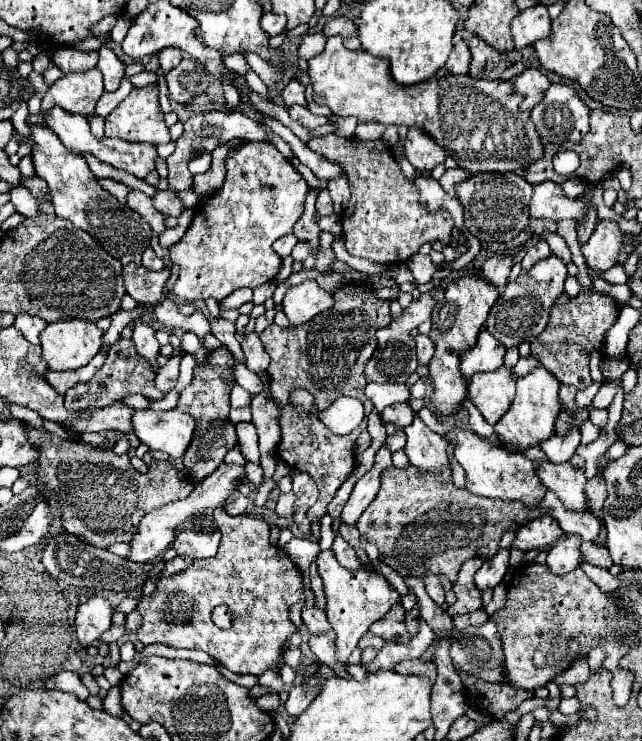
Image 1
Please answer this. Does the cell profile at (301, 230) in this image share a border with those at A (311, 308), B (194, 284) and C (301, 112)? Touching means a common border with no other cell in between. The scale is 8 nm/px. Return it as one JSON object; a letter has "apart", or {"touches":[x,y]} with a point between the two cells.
{"A":"apart","B":{"touches":[302,209]},"C":"apart"}

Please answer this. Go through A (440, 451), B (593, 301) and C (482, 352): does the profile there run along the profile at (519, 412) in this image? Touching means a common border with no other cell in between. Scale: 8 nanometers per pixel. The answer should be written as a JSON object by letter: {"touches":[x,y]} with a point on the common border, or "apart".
{"A":"apart","B":{"touches":[552,372]},"C":"apart"}

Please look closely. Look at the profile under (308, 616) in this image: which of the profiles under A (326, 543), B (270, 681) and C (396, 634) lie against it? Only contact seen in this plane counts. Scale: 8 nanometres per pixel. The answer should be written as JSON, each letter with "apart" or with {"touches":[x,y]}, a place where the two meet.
{"A":"apart","B":"apart","C":"apart"}

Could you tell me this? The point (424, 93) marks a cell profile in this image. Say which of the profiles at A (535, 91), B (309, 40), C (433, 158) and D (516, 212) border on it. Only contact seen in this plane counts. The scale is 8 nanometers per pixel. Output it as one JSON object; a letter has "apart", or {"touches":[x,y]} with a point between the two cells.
{"A":{"touches":[521,97]},"B":{"touches":[320,51]},"C":{"touches":[432,137]},"D":{"touches":[497,171]}}

